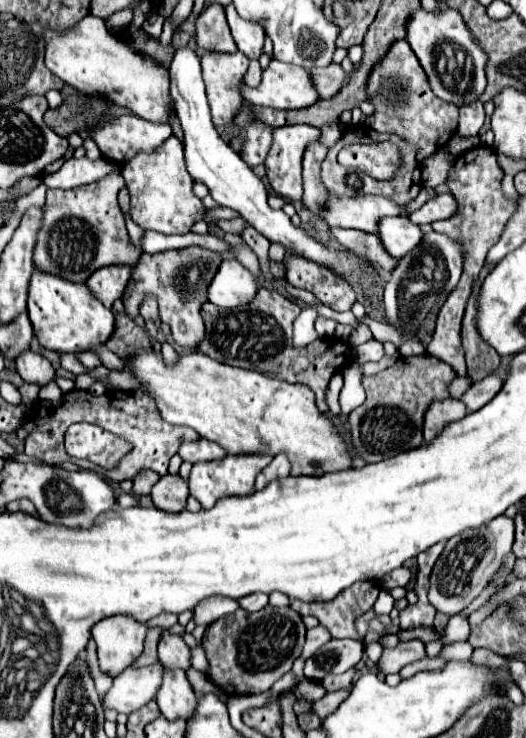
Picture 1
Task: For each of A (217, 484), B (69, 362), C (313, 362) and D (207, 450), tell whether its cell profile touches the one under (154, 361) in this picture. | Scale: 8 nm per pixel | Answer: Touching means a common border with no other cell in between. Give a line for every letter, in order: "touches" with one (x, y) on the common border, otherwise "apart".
A: touches (250, 453)
B: apart
C: touches (266, 375)
D: touches (215, 442)

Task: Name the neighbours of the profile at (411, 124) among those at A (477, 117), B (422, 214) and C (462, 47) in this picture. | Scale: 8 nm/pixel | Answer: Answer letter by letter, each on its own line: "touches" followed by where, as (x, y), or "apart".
A: touches (457, 119)
B: apart
C: touches (427, 76)

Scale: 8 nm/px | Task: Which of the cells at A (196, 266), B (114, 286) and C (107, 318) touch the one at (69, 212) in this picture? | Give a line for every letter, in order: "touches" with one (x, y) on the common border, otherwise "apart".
A: touches (138, 259)
B: touches (106, 266)
C: touches (59, 275)

